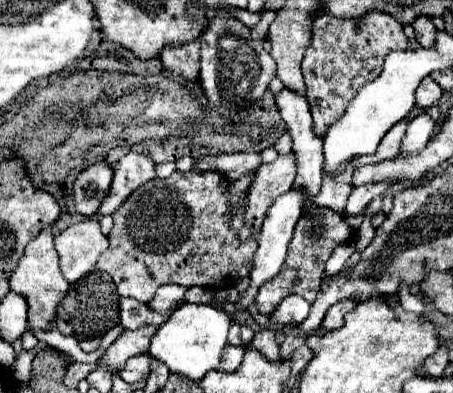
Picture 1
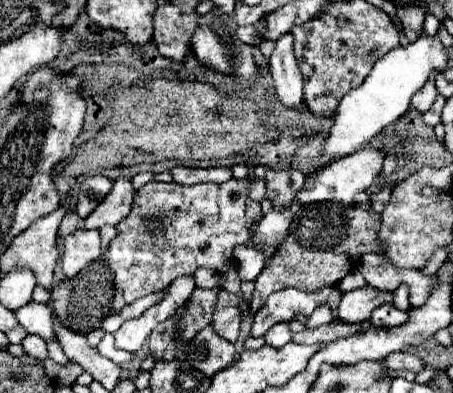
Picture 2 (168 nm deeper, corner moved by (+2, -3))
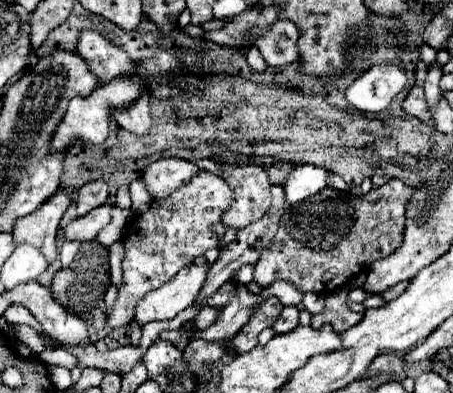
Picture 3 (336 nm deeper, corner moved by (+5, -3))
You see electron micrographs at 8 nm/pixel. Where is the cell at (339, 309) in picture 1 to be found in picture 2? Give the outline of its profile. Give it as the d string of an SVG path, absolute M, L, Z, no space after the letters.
M372 287L346 291L334 309L334 319L342 323L368 323L372 311L382 303L392 303L392 293L376 291Z

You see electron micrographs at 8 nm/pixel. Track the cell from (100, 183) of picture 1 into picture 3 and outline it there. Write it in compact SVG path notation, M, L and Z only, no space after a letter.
M103 179L99 181L91 181L85 183L79 189L79 197L77 197L77 215L87 215L89 211L93 211L95 207L101 207L107 203L109 197L109 187Z

